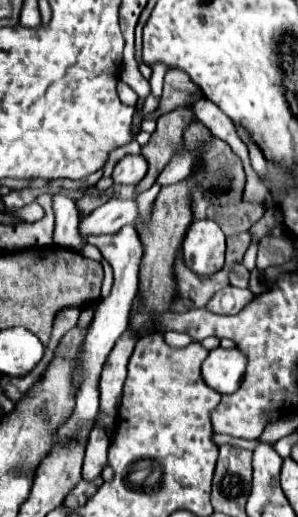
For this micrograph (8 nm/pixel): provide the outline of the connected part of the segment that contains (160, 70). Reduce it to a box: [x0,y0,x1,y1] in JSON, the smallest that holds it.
[151,63,167,97]

